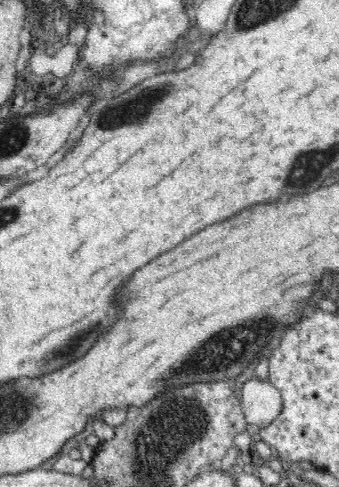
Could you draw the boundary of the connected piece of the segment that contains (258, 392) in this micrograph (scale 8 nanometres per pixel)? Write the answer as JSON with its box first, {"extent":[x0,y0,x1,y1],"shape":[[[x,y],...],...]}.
{"extent":[241,376,283,427],"shape":[[[253,376],[241,389],[241,401],[246,424],[267,427],[282,411],[283,397],[268,381]]]}

